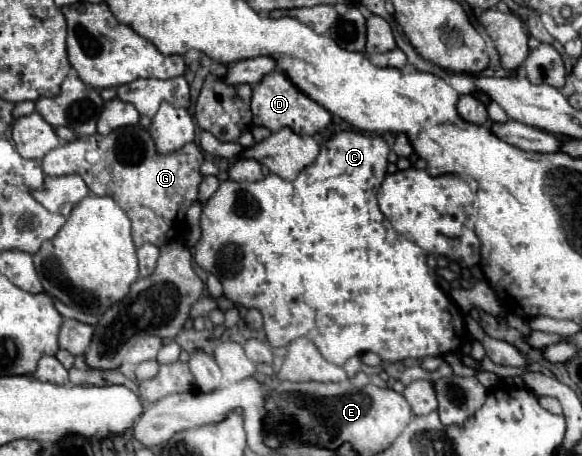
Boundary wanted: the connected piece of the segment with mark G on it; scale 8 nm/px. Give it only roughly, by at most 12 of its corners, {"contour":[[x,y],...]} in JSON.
{"contour":[[148,130],[60,144],[46,176],[80,174],[136,246],[180,234],[204,152],[160,154]]}

